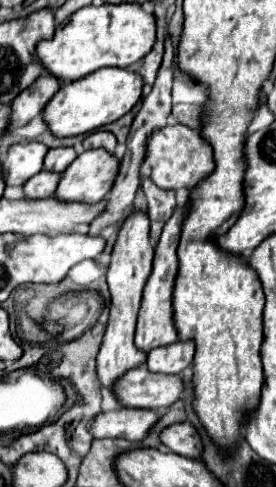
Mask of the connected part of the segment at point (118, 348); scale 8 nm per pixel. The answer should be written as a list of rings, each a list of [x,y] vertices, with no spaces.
[[[132,210],[132,214],[122,222],[116,244],[112,248],[112,258],[108,266],[108,286],[110,286],[110,318],[104,334],[102,348],[98,352],[96,368],[104,388],[110,388],[126,370],[136,368],[146,360],[146,354],[134,346],[134,328],[136,316],[140,310],[142,290],[152,270],[154,248],[150,244],[150,220],[144,210]]]

